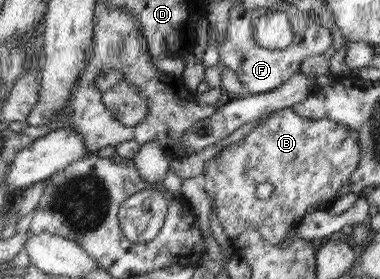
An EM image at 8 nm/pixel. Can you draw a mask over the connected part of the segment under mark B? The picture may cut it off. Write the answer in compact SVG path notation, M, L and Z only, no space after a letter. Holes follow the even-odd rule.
M292 108L278 110L267 115L265 121L256 124L245 139L230 144L221 154L207 160L202 190L215 204L214 213L228 237L235 238L247 229L254 228L267 242L279 245L289 229L299 224L307 213L331 205L339 190L349 184L360 156L356 131L328 118L303 118ZM263 182L269 182L275 189L270 198L259 199L255 194L257 186Z

